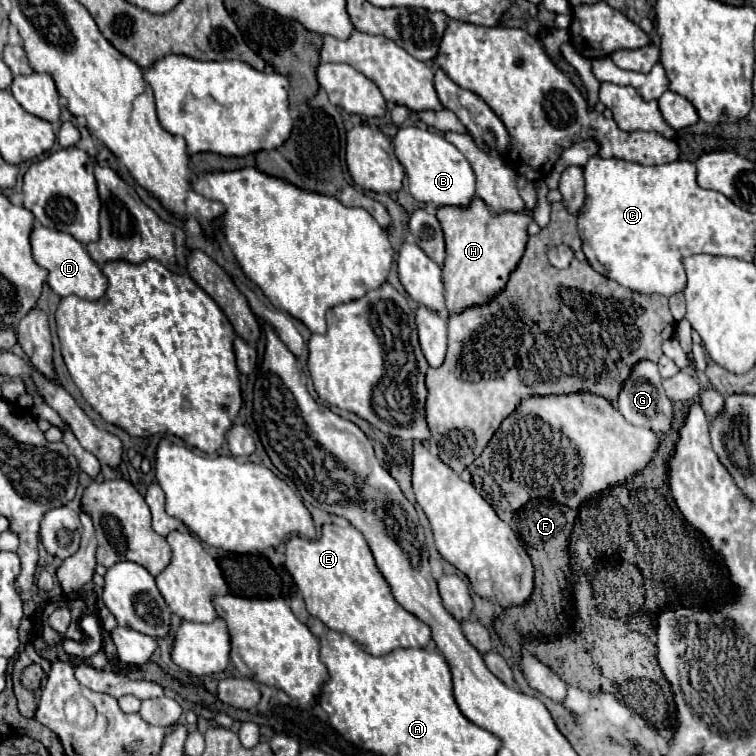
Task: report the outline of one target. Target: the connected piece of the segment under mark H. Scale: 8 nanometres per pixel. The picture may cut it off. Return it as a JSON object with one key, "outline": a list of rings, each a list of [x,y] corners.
{"outline":[[[477,196],[469,208],[437,208],[437,218],[445,232],[447,244],[443,280],[449,314],[457,314],[471,304],[491,300],[505,288],[509,274],[519,264],[529,238],[527,226],[533,218],[529,212],[505,212],[505,216],[493,216],[493,212],[489,212]]]}

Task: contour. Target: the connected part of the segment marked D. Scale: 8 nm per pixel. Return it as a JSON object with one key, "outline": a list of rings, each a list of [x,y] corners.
{"outline":[[[35,224],[33,232],[31,232],[31,246],[33,246],[35,262],[41,268],[49,270],[47,284],[51,286],[51,290],[55,294],[59,294],[61,298],[75,294],[85,300],[101,300],[101,296],[105,296],[107,278],[101,272],[101,266],[97,266],[91,260],[89,252],[85,250],[85,246],[79,240],[75,240],[73,236],[69,236],[65,232],[57,232],[57,230],[45,228],[41,224]]]}

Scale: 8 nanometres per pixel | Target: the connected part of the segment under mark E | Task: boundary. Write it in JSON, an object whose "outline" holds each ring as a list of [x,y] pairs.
{"outline":[[[325,524],[317,540],[295,536],[287,542],[285,568],[293,576],[307,610],[327,628],[347,634],[373,656],[385,656],[397,648],[427,648],[431,628],[407,612],[391,594],[391,586],[379,572],[375,558],[363,538],[353,528]]]}

